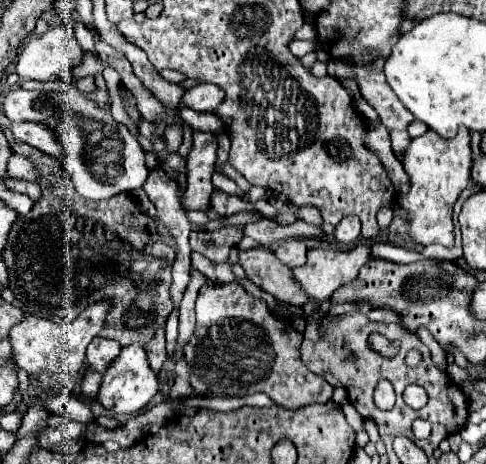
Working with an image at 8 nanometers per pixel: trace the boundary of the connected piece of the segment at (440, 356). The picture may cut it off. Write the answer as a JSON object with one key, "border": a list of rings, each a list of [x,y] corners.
{"border":[[[419,330],[419,338],[423,340],[423,344],[431,350],[431,358],[433,358],[433,364],[437,368],[441,368],[443,372],[447,372],[447,362],[445,362],[445,352],[443,348],[439,346],[439,342],[435,342],[435,338],[431,338],[431,334],[427,334],[427,330]]]}

